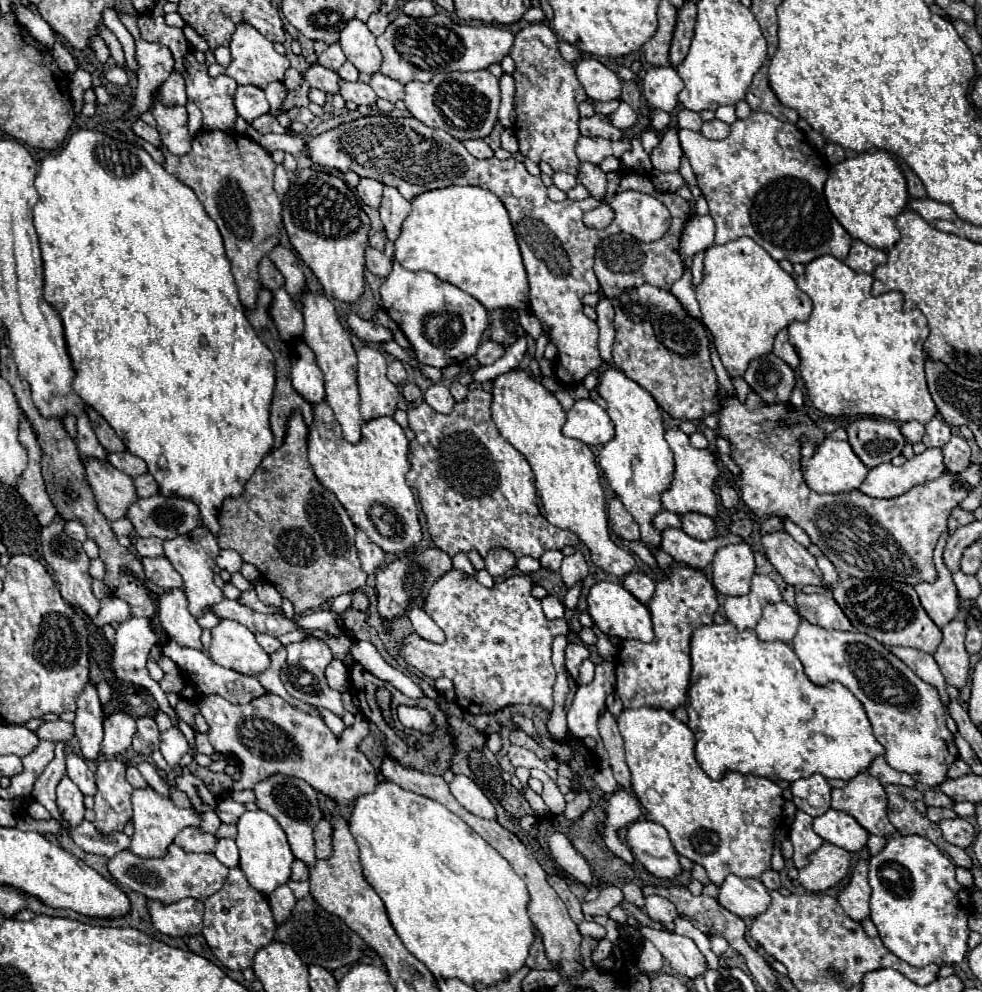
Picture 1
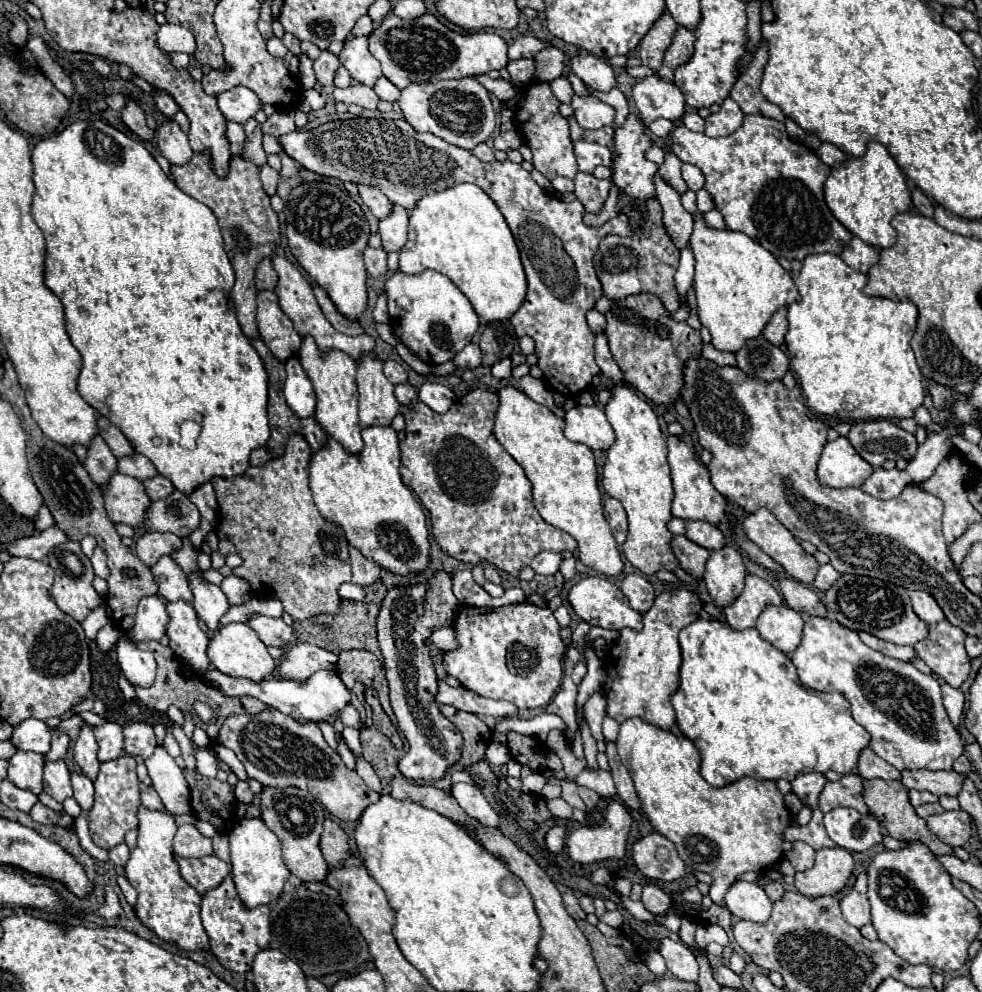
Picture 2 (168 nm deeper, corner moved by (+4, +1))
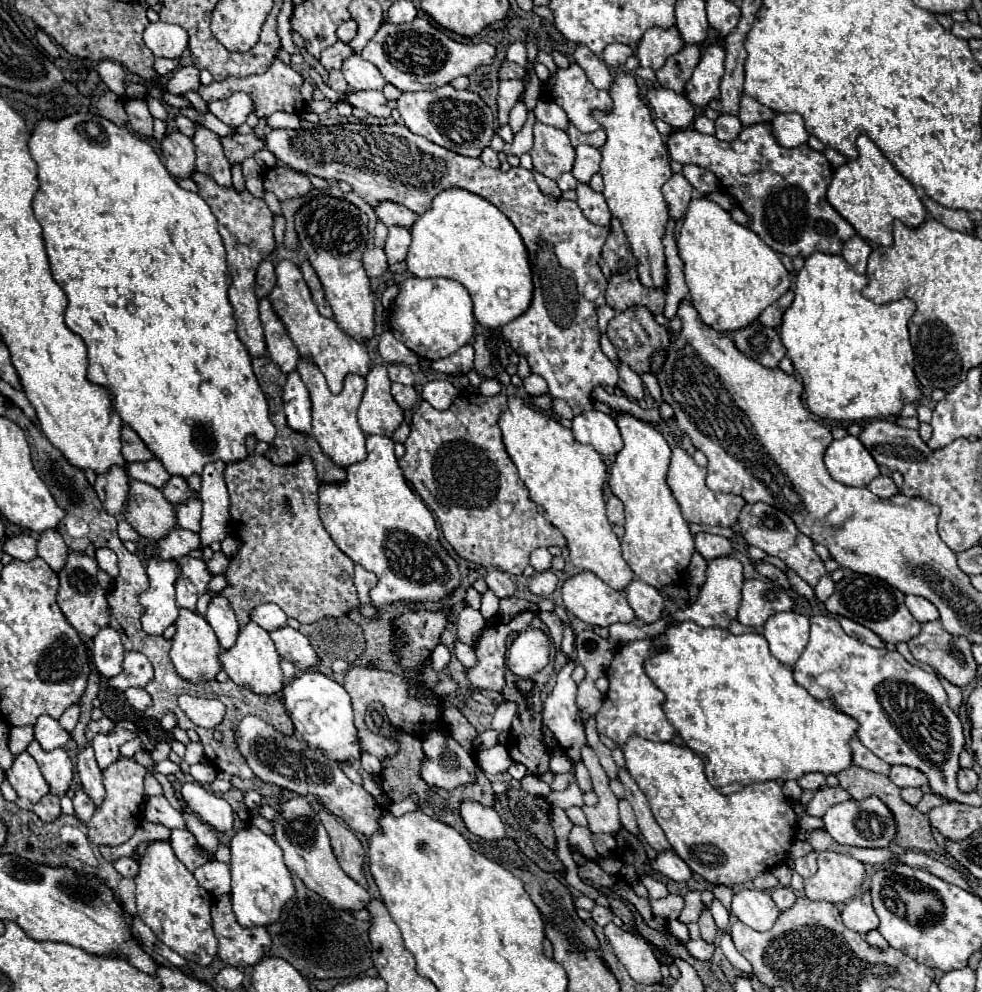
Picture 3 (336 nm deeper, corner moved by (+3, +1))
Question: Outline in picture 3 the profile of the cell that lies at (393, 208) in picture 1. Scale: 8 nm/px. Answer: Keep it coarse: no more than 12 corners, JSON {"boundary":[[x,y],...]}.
{"boundary":[[390,227],[388,265],[402,263],[410,247],[410,229]]}

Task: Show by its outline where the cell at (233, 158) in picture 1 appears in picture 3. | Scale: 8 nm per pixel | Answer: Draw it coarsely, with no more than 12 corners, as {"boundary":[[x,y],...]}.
{"boundary":[[194,173],[228,253],[236,335],[266,353],[254,293],[274,217],[248,191]]}

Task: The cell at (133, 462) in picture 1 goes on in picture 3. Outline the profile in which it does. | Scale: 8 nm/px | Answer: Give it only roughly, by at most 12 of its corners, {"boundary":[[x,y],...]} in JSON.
{"boundary":[[158,459],[130,463],[128,477],[162,489],[172,475]]}

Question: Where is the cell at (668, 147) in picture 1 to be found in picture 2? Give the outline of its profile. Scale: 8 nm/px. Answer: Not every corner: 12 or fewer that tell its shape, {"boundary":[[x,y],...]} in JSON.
{"boundary":[[667,147],[659,175],[679,193],[687,191],[681,179],[681,161]]}

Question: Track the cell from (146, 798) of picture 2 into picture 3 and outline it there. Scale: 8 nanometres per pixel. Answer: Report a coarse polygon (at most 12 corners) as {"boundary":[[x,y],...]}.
{"boundary":[[164,795],[148,797],[144,817],[168,829],[186,829],[186,821]]}

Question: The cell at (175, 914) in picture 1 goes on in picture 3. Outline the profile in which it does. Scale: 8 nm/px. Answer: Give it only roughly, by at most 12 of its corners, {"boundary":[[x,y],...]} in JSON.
{"boundary":[[170,843],[144,853],[138,917],[200,967],[216,957],[214,897]]}

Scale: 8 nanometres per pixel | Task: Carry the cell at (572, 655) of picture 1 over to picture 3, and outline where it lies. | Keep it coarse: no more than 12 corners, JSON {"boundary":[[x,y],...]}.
{"boundary":[[574,661],[544,701],[544,725],[572,761],[586,745]]}

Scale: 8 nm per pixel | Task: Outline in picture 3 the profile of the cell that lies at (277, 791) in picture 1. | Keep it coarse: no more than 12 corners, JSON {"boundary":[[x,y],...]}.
{"boundary":[[308,797],[274,821],[286,867],[336,909],[360,911],[364,887],[338,865]]}

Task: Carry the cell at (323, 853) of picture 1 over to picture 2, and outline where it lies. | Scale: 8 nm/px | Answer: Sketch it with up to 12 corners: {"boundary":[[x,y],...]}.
{"boundary":[[325,819],[319,847],[329,865],[351,855],[347,833]]}

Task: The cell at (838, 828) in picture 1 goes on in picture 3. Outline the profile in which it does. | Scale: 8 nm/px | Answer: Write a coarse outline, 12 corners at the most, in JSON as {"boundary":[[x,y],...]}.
{"boundary":[[876,797],[848,799],[826,811],[840,845],[888,847],[892,811]]}

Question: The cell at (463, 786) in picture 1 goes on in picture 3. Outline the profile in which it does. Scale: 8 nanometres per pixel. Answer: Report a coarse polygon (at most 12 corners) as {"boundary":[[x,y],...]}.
{"boundary":[[474,801],[460,807],[466,827],[482,839],[502,839],[506,829],[494,807]]}

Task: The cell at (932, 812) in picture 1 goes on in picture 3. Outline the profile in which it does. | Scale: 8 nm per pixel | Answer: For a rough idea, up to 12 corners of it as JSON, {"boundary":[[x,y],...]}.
{"boundary":[[924,793],[918,801],[918,811],[928,813],[932,807],[942,805],[934,793]]}

